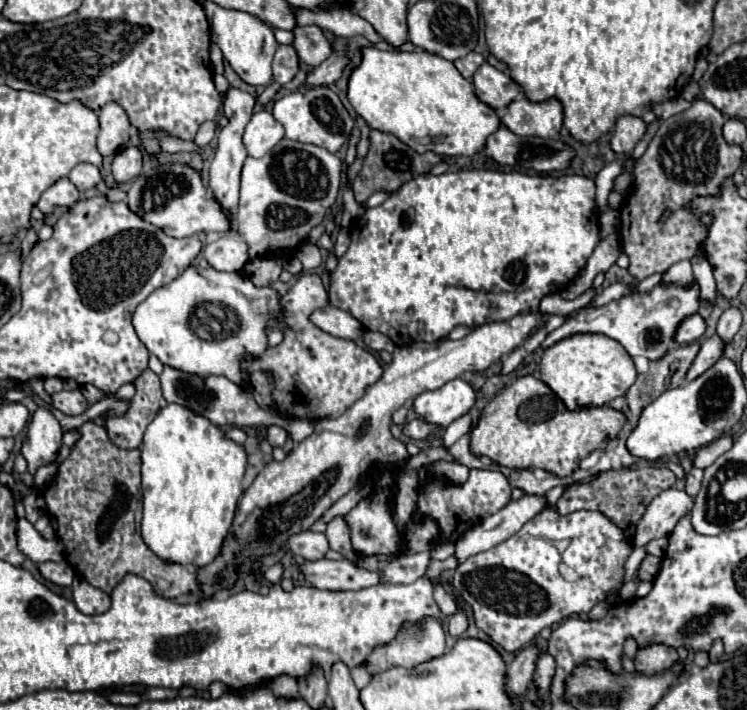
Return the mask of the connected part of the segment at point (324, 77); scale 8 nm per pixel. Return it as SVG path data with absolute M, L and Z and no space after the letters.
M334 52L328 60L324 60L318 68L314 68L308 78L306 78L306 84L310 86L328 86L332 82L336 82L340 76L342 76L342 70L346 68L346 64L350 62L350 58L346 56L346 52Z

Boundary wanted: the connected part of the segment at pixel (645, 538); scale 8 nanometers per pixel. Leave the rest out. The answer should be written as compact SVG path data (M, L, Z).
M664 490L658 494L642 514L636 524L636 534L632 538L634 546L644 546L654 538L670 536L676 522L692 510L692 498L684 490Z

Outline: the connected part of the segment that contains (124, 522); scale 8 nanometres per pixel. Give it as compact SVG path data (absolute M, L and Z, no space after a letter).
M86 422L78 428L80 438L74 442L70 456L58 466L56 478L42 492L46 502L46 512L58 524L58 538L66 546L66 562L94 588L110 594L114 586L124 578L124 574L132 572L146 578L154 590L164 598L178 598L186 594L200 594L198 574L194 566L178 566L162 562L140 538L140 520L142 520L142 492L140 492L140 450L122 450L114 446L106 438L106 430L102 424Z

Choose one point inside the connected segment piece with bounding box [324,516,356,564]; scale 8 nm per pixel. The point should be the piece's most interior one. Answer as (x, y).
(338, 537)

